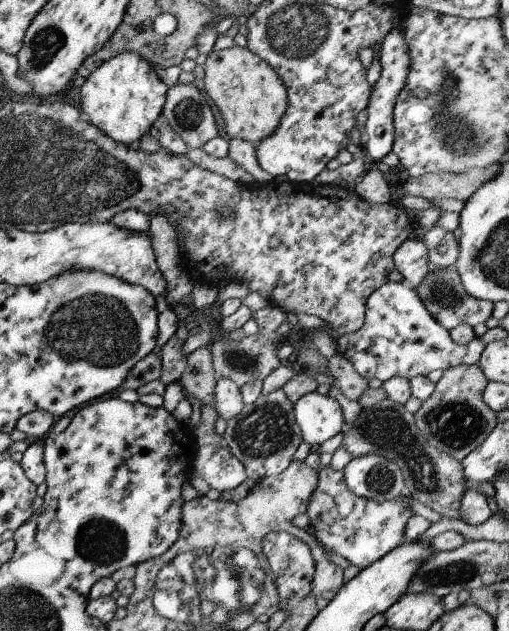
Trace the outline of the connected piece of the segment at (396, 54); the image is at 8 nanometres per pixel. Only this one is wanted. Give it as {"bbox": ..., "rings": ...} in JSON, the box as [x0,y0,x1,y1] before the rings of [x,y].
{"bbox":[362,24,409,164],"rings":[[[394,24],[391,32],[383,38],[383,42],[376,48],[381,72],[377,82],[370,87],[370,96],[365,108],[367,120],[363,125],[363,130],[367,134],[367,141],[362,147],[363,152],[373,164],[376,164],[389,153],[393,145],[393,114],[391,114],[391,108],[395,104],[397,94],[399,94],[399,90],[405,82],[407,70],[409,70],[409,54],[407,54],[407,46],[403,40],[401,32],[397,30],[396,24]]]}

